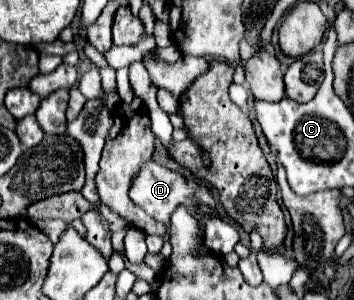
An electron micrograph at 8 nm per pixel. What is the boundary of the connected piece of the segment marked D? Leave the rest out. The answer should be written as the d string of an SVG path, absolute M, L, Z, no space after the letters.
M153 160L145 162L139 172L133 176L133 182L131 182L131 188L129 188L129 198L141 206L149 216L153 216L155 220L159 222L169 222L169 216L173 212L173 208L177 208L177 204L185 204L187 208L193 208L195 202L203 202L203 204L209 204L211 208L215 208L215 200L213 196L209 194L207 188L195 184L193 180L187 180L183 174L179 172L173 172L165 166L159 166L155 164Z

